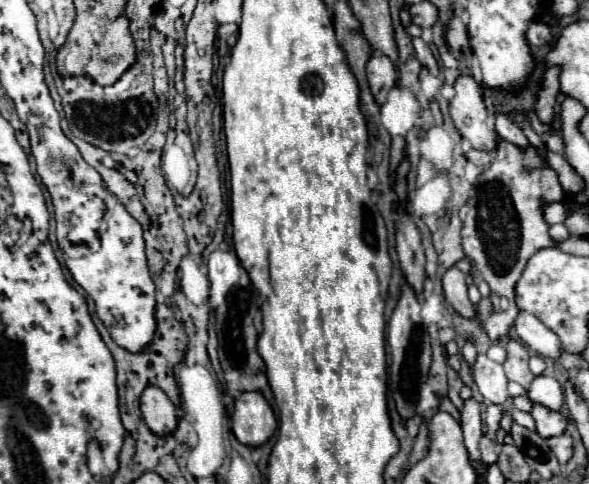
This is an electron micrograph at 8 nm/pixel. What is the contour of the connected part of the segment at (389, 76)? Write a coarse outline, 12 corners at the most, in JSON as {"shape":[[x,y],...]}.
{"shape":[[375,52],[367,62],[367,80],[375,102],[385,104],[397,82],[395,66]]}

